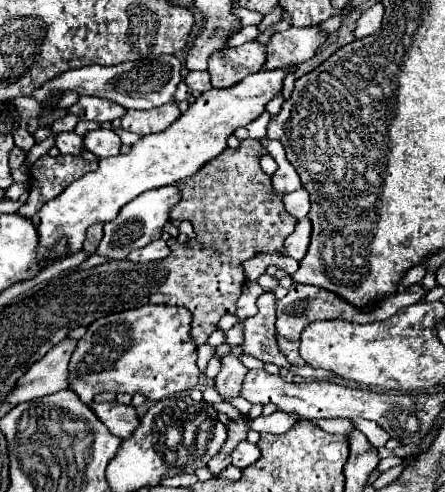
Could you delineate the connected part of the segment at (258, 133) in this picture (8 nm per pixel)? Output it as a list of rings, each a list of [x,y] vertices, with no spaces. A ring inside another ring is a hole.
[[[263,112],[259,118],[255,118],[249,126],[243,126],[241,130],[235,132],[235,136],[239,140],[245,140],[245,138],[255,138],[255,140],[261,140],[267,132],[267,124],[269,124],[269,112]]]

